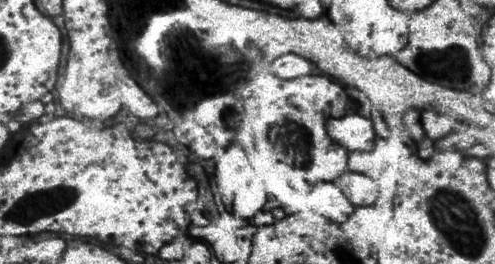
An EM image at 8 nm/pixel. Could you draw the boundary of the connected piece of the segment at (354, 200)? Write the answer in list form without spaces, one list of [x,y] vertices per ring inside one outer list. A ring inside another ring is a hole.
[[[346,171],[346,173],[340,175],[336,185],[342,189],[342,193],[350,199],[350,203],[354,207],[372,205],[376,201],[376,195],[378,195],[378,189],[376,189],[374,181],[366,175],[362,175],[362,173]]]

